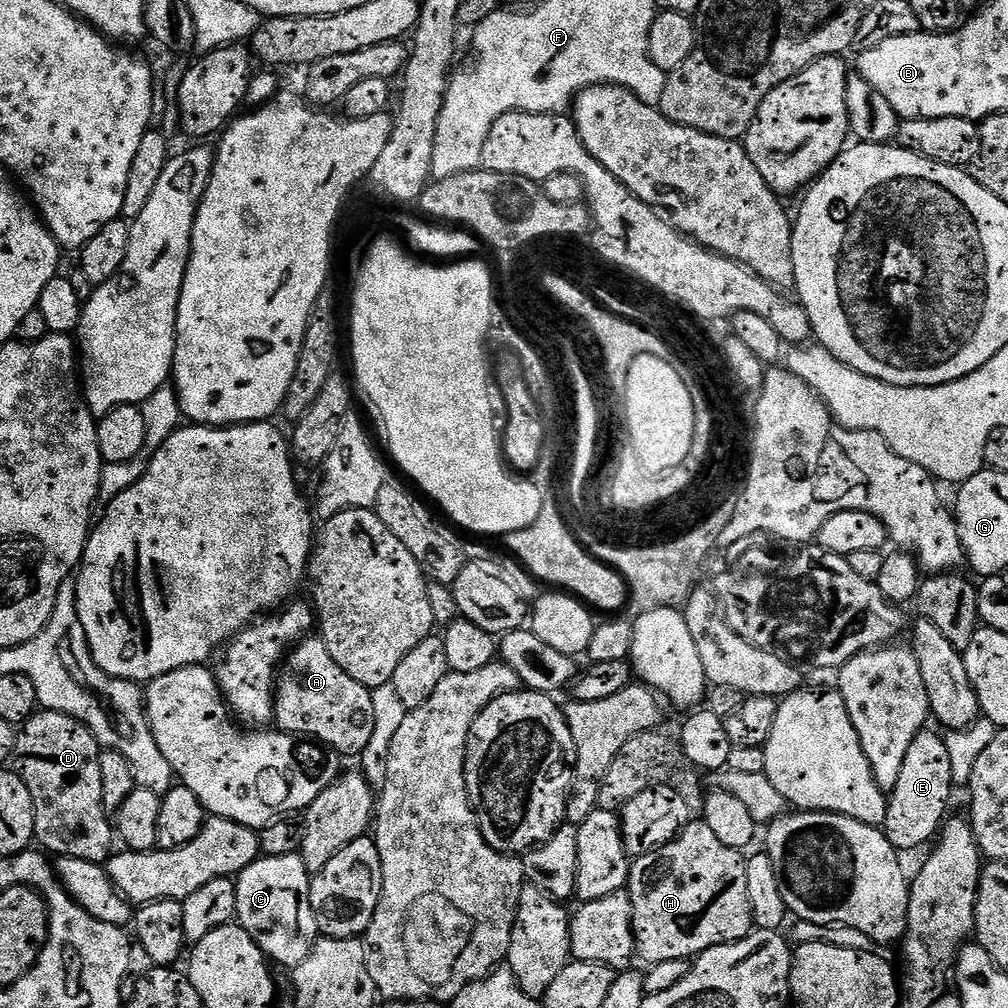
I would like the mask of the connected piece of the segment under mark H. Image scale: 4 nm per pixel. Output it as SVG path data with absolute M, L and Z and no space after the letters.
M702 818L693 819L686 827L682 828L674 839L668 844L663 844L661 848L655 848L653 852L647 852L644 856L635 857L631 861L628 870L628 887L626 889L628 897L630 898L630 906L632 907L632 929L634 930L634 938L636 939L636 955L642 961L645 960L645 965L651 966L658 962L670 962L671 960L687 960L691 961L693 958L700 955L700 953L710 950L719 944L733 944L736 940L741 940L742 937L747 936L749 932L753 931L754 925L752 923L752 911L750 910L750 893L746 891L746 866L748 865L745 853L739 848L731 848L730 846L722 846L722 842L718 842L718 837L714 835L714 830L710 830L710 826L706 826L706 822Z

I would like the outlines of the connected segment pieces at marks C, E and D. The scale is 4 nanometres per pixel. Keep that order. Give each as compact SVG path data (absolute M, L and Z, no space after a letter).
M299 854L261 855L235 877L236 915L241 928L254 938L273 965L285 964L293 970L310 954L318 939L314 910L310 906L312 876Z
M939 731L936 732L919 732L914 742L910 742L910 750L906 750L906 758L902 762L898 786L894 786L890 793L882 831L898 850L920 848L928 839L931 841L949 815L948 803L952 800L952 792L954 793L950 750L946 750L944 736Z
M40 710L19 725L14 770L22 782L26 782L26 790L30 790L30 798L34 802L35 843L41 844L39 847L45 853L53 857L82 858L95 864L104 864L113 855L114 824L102 806L102 774L98 767L101 751L92 731L66 714Z

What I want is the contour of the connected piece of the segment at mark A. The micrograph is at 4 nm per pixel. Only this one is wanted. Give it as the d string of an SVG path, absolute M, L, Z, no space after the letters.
M305 638L282 661L276 682L274 724L281 732L311 738L341 757L359 757L374 734L374 702L366 686L354 682L330 658L323 638Z

